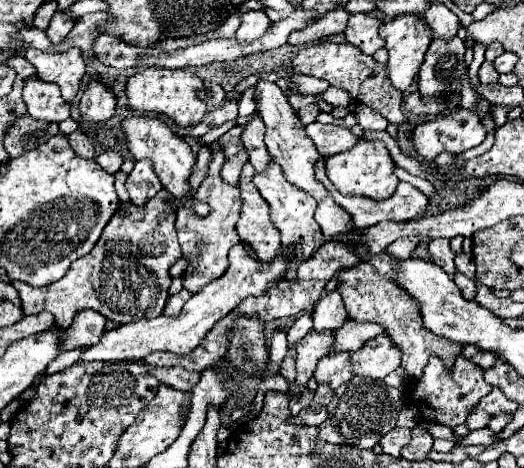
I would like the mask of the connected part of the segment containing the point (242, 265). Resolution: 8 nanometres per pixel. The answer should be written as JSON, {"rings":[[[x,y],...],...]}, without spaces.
{"rings":[[[236,244],[230,250],[228,258],[230,258],[230,266],[224,272],[224,276],[220,276],[218,280],[204,286],[202,292],[194,294],[184,304],[184,308],[178,316],[158,316],[152,320],[140,320],[140,322],[132,322],[132,324],[122,324],[114,330],[106,330],[100,336],[98,344],[94,344],[82,352],[80,360],[82,362],[144,360],[152,352],[174,352],[176,356],[186,356],[204,340],[204,336],[216,326],[216,322],[222,320],[224,316],[228,316],[244,298],[260,296],[266,288],[274,286],[284,276],[284,260],[280,260],[280,254],[272,264],[264,266],[262,260],[248,256],[244,252],[242,244]]]}

